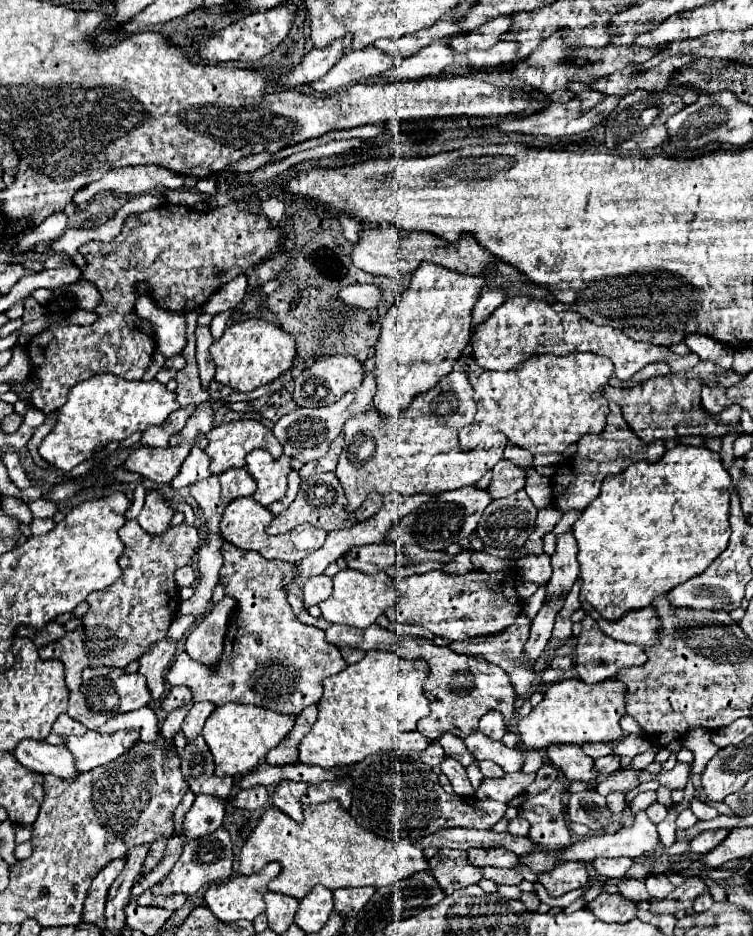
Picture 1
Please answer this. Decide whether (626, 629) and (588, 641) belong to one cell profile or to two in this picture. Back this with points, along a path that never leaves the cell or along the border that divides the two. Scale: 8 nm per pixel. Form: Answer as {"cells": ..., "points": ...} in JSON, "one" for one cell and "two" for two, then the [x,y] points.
{"cells":"two","points":[[587,614],[593,617],[598,622],[600,629],[610,637],[644,648]]}

